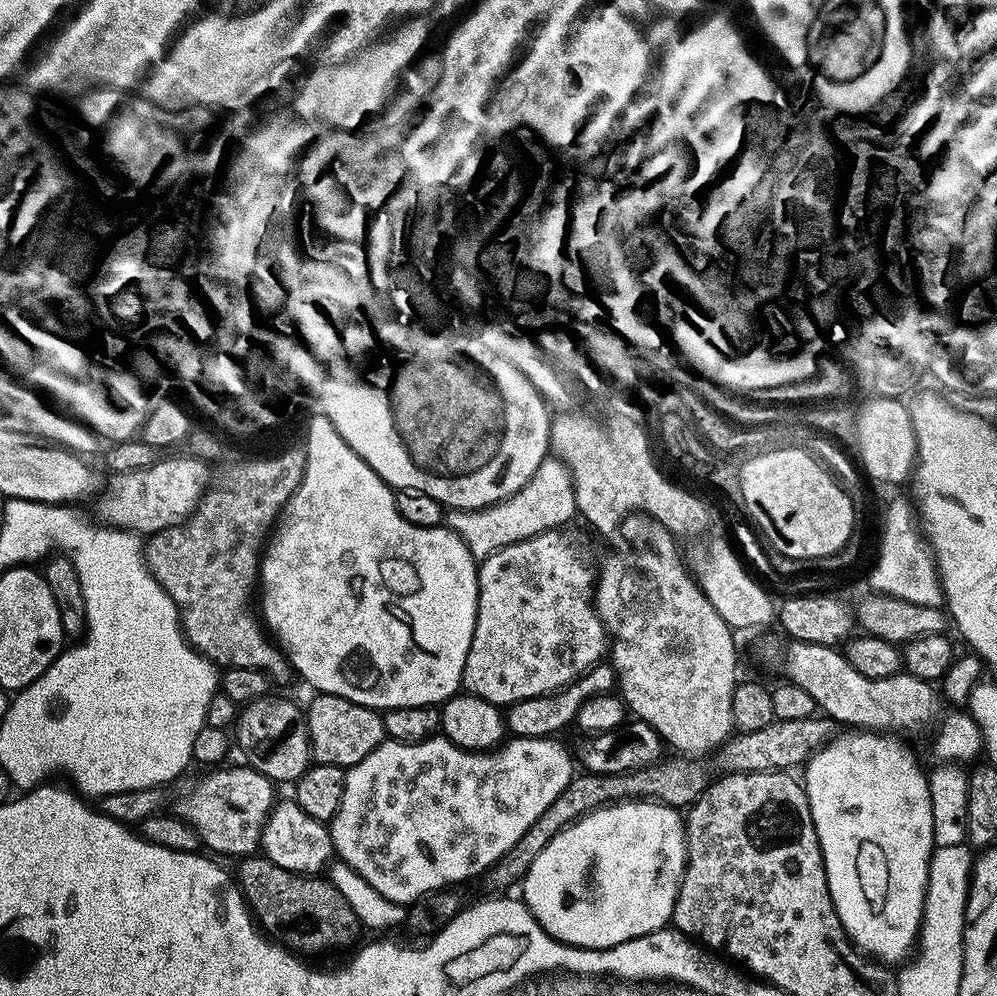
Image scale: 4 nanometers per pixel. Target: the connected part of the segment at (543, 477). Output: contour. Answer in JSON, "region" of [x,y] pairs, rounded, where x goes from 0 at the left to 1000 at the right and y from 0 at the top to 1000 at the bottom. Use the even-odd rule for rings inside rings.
{"region":[[[547,460],[536,480],[532,480],[532,484],[528,484],[528,488],[512,500],[475,513],[448,511],[445,524],[464,540],[474,559],[484,562],[518,543],[526,543],[542,534],[549,534],[551,530],[567,527],[565,525],[577,519],[578,515],[574,480],[569,470],[557,460]]]}

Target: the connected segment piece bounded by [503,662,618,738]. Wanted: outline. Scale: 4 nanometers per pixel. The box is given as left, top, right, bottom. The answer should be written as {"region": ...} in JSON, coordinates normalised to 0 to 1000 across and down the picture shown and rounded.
{"region":[[[613,666],[597,667],[595,671],[588,672],[580,681],[576,681],[576,685],[564,689],[559,695],[553,695],[540,701],[524,701],[524,705],[509,708],[505,716],[507,732],[514,739],[524,741],[557,740],[562,737],[558,735],[564,734],[569,727],[573,728],[577,724],[580,713],[584,713],[584,705],[597,699],[611,698],[619,687],[618,675],[614,672]]]}

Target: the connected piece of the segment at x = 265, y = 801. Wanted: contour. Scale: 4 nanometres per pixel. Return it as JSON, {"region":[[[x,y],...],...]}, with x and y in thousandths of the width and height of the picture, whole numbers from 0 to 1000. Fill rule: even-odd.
{"region":[[[224,771],[210,774],[213,775],[210,779],[203,780],[201,787],[195,788],[178,805],[177,811],[175,807],[175,815],[188,827],[195,829],[195,833],[199,833],[202,848],[206,852],[210,851],[210,856],[222,855],[225,859],[236,861],[252,859],[262,850],[261,839],[274,807],[278,806],[278,792],[274,784],[268,783],[254,771]]]}

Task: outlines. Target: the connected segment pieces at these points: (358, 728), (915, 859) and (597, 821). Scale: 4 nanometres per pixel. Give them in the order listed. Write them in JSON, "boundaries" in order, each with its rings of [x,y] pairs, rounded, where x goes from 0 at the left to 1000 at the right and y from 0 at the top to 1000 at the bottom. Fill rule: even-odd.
{"boundaries":[[[[317,697],[314,700],[313,708],[307,711],[307,722],[316,766],[334,767],[348,773],[363,765],[371,753],[385,746],[385,721],[378,712],[368,711],[335,697]]],[[[874,733],[844,735],[847,736],[836,738],[805,768],[806,796],[810,798],[812,817],[826,858],[832,902],[847,936],[864,956],[895,970],[898,964],[906,965],[916,955],[923,939],[931,866],[937,850],[931,780],[902,738]]],[[[627,803],[616,807],[608,807],[605,811],[597,811],[589,815],[582,823],[576,824],[571,831],[566,831],[556,842],[536,861],[524,885],[524,903],[533,914],[535,922],[546,931],[546,935],[566,948],[573,948],[575,952],[615,952],[624,946],[644,941],[649,936],[661,936],[674,922],[676,906],[682,887],[686,881],[688,869],[688,845],[686,844],[686,824],[683,816],[677,811],[669,811],[667,807],[659,807],[648,803]]]]}

